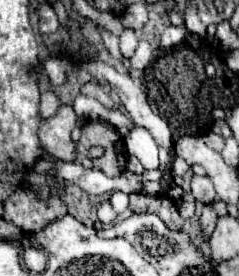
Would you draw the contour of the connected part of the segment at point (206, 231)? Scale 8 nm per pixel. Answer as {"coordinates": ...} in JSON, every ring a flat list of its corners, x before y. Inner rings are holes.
{"coordinates":[[214,202,204,204,202,216,200,216,200,234,204,236,204,240,208,240,212,236,216,220,218,220,218,216,216,216,216,210,214,210]]}

